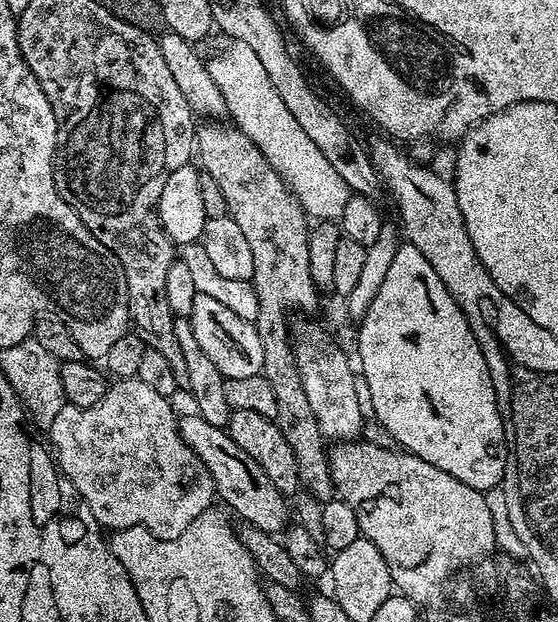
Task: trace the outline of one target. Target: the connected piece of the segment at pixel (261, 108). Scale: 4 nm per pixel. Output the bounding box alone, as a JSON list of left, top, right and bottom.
[206,41,352,222]

